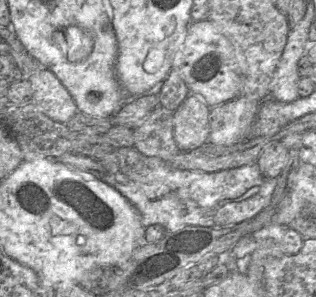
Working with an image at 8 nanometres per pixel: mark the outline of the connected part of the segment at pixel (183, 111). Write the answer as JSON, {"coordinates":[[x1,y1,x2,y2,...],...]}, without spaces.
{"coordinates":[[189,94,173,111,174,139,181,151,209,141,210,107,199,96]]}

